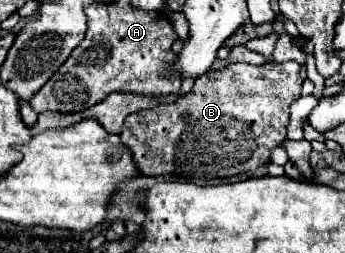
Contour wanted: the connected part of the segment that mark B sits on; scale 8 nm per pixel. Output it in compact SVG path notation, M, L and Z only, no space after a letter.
M285 62L285 64L263 64L263 66L251 66L251 64L229 64L229 66L223 66L219 70L211 70L207 76L201 76L193 90L189 94L183 94L179 96L177 102L171 102L171 104L159 104L155 106L153 110L141 110L141 112L135 112L135 114L129 114L125 118L125 124L123 124L123 130L119 134L121 142L127 144L131 156L133 156L133 162L137 166L137 170L145 176L159 176L159 174L173 174L173 176L181 176L181 178L201 178L201 180L207 180L207 178L233 178L237 174L243 174L243 172L253 172L257 170L259 166L263 164L269 164L269 156L271 156L271 150L275 146L279 146L283 140L285 140L285 128L287 128L287 122L289 122L289 106L291 102L299 96L299 90L301 90L301 76L299 76L299 64L297 62Z

